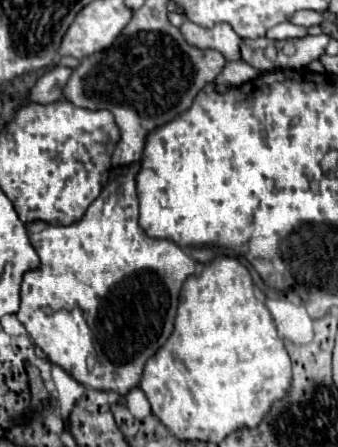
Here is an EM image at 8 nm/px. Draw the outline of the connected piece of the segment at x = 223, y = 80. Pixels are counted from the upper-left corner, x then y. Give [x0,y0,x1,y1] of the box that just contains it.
[214,61,262,93]

